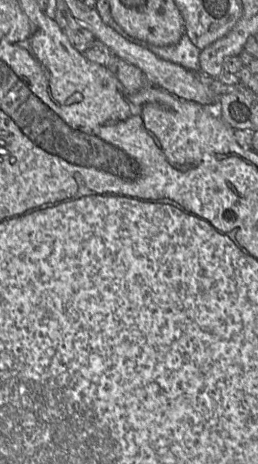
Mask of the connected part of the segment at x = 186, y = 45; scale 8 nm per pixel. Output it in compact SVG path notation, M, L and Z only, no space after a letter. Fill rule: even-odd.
M111 21L108 25L126 40L149 50L159 58L183 66L191 72L201 72L199 63L201 51L185 34L177 44L160 47L133 38L127 34L116 22Z

